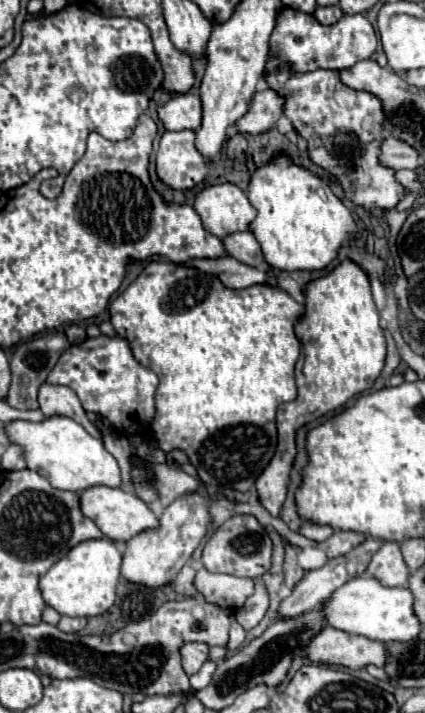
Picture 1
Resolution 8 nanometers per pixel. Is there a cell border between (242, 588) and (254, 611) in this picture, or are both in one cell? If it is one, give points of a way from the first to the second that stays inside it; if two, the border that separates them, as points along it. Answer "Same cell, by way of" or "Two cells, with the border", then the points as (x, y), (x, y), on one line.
Two cells, with the border (235, 611), (238, 610), (238, 608), (241, 608), (244, 605), (244, 602), (246, 602), (246, 600), (254, 593), (255, 581)

